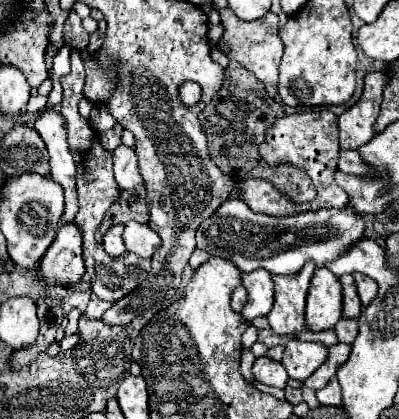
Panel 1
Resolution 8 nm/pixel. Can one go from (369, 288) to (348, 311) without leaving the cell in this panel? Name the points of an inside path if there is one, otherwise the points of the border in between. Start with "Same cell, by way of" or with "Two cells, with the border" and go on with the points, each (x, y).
Two cells, with the border (353, 273), (353, 277), (357, 286), (358, 296), (360, 297), (360, 302), (362, 303), (363, 309)

